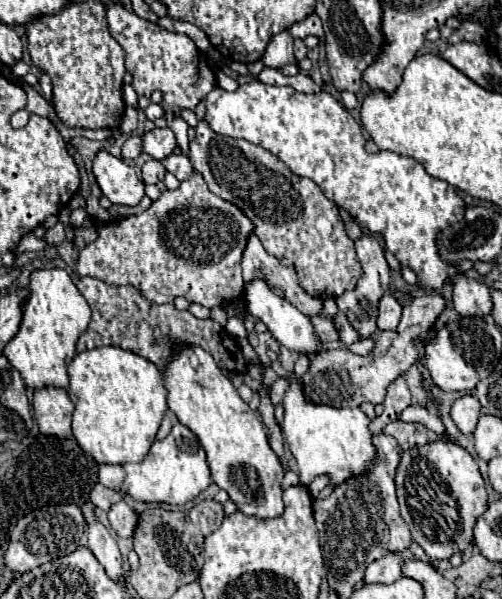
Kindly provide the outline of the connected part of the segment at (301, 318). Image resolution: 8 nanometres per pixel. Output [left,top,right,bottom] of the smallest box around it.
[244,280,324,354]

